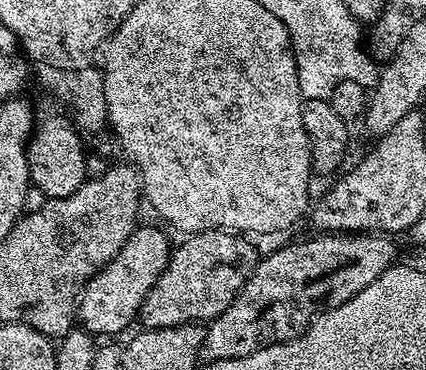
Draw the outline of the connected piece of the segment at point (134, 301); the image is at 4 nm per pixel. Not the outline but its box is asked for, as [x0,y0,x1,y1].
[77,224,173,334]

